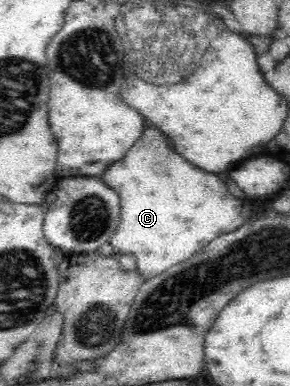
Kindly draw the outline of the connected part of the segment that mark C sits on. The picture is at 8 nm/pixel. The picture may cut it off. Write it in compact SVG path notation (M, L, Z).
M147 125L141 138L129 149L129 152L102 174L102 181L117 192L121 201L120 223L108 242L113 248L113 256L119 257L122 254L135 256L137 272L145 280L165 272L173 264L179 264L179 262L191 258L193 252L203 250L217 236L237 230L241 224L245 224L247 220L251 219L251 214L256 210L253 201L249 201L251 202L249 204L247 198L237 200L215 174L209 174L209 172L189 164L173 150L159 129L153 130L153 126Z

